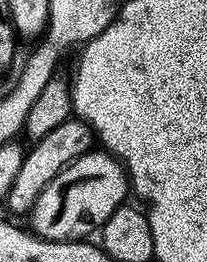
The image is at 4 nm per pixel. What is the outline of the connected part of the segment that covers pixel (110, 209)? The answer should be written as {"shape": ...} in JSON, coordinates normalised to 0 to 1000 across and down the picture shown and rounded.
{"shape":[[[512,576],[420,580],[362,615],[333,618],[266,679],[217,702],[140,817],[145,878],[169,901],[203,905],[213,920],[372,920],[435,908],[444,901],[435,889],[454,874],[459,885],[493,878],[551,809],[604,782],[618,763],[614,737],[623,752],[623,695],[594,626]]]}

